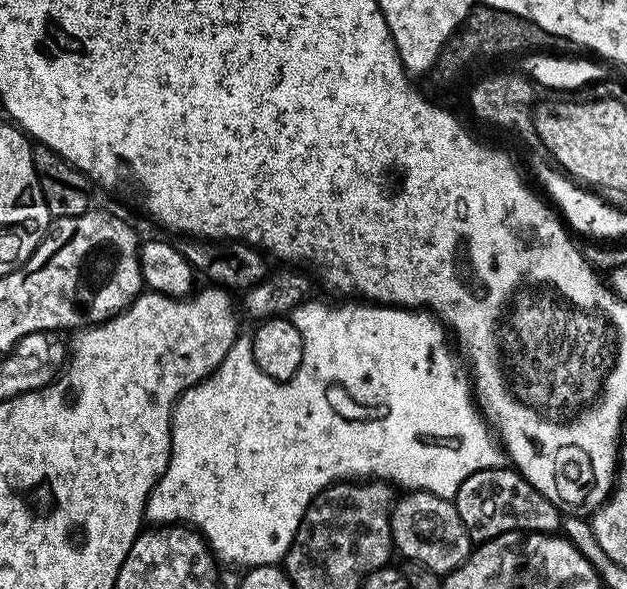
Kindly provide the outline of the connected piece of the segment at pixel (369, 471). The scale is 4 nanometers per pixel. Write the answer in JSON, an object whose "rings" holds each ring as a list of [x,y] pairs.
{"rings":[[[339,300],[339,303],[315,301],[303,302],[289,315],[304,340],[304,356],[296,374],[288,382],[278,382],[266,375],[254,362],[251,338],[240,336],[235,339],[233,348],[229,348],[225,360],[221,360],[218,368],[204,382],[185,391],[175,403],[171,412],[171,459],[159,478],[159,483],[147,497],[145,518],[148,523],[182,524],[198,530],[210,546],[211,553],[219,560],[283,560],[297,536],[297,528],[309,504],[327,486],[348,480],[378,480],[396,487],[404,486],[402,489],[407,492],[424,490],[433,496],[454,499],[457,488],[461,488],[463,481],[473,476],[473,472],[492,470],[494,466],[504,465],[504,451],[473,401],[473,386],[461,365],[460,355],[449,337],[447,327],[436,315],[423,308],[384,306],[366,300]]]}

